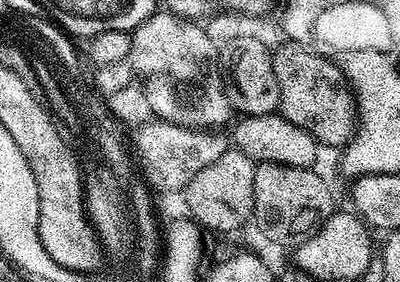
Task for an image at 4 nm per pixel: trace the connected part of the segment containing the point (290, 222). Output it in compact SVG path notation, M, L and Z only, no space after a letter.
M257 164L254 174L254 224L272 244L295 246L308 239L334 211L332 192L315 167Z

